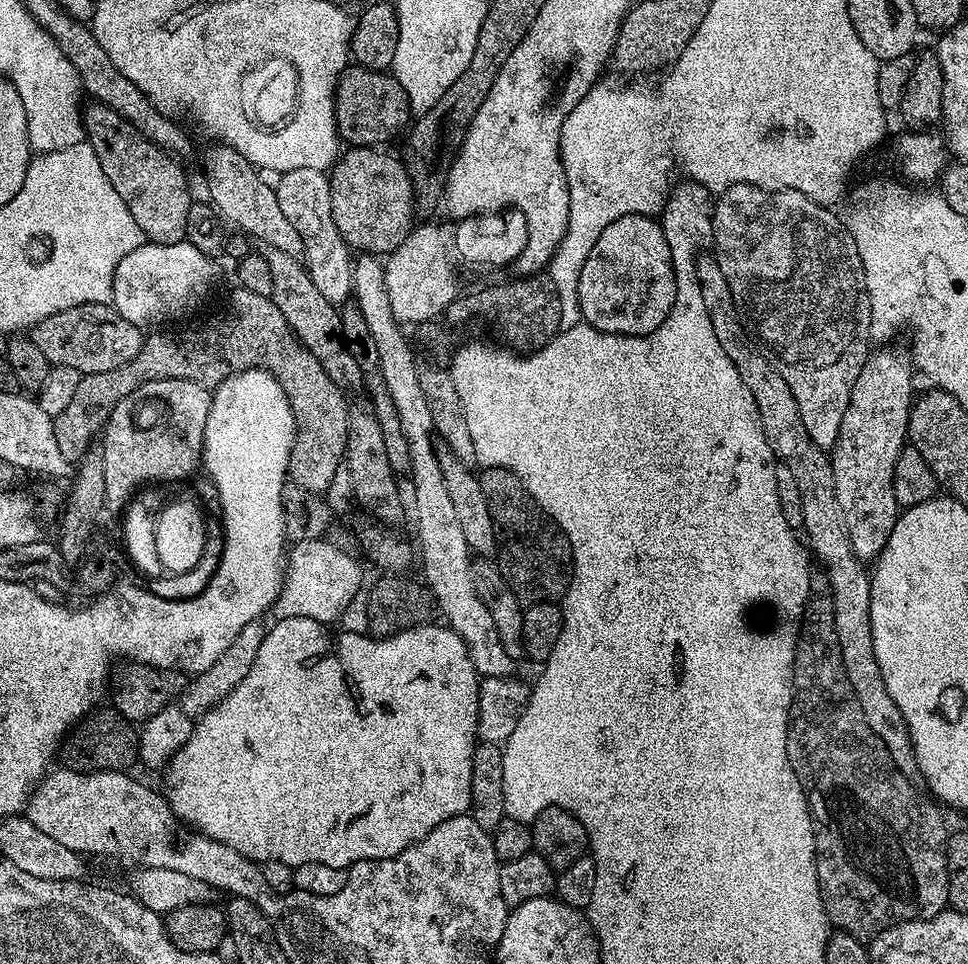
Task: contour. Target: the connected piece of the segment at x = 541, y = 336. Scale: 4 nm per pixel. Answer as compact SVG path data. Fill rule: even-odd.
M544 274L515 279L508 280L505 284L492 284L489 288L480 288L469 296L457 296L455 302L448 307L447 323L451 325L450 323L464 324L467 320L489 320L509 340L505 341L513 349L543 348L561 331L562 306L558 302L558 290L554 290L554 282Z

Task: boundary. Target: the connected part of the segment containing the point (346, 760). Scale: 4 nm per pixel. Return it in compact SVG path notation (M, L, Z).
M314 618L277 619L275 623L276 625L273 628L269 627L264 633L262 646L258 646L258 658L254 658L254 666L250 666L250 674L246 674L246 678L242 682L238 682L238 686L234 686L234 690L230 690L230 694L226 698L222 698L220 704L215 704L209 712L205 712L203 716L195 721L188 741L173 754L171 760L168 761L163 769L164 788L162 787L162 792L168 804L172 807L172 812L176 815L177 821L184 823L185 820L192 827L192 830L195 830L197 833L214 838L218 842L238 850L238 854L242 854L246 858L257 862L277 860L283 864L289 864L292 869L302 866L306 862L322 862L322 866L334 866L335 868L347 870L352 865L363 860L394 858L398 854L402 854L402 850L406 850L410 845L416 844L422 838L426 838L426 834L430 834L430 830L434 830L434 826L438 826L455 816L463 816L471 809L470 770L472 769L474 750L478 743L476 727L478 726L478 698L480 697L481 677L478 675L474 662L470 658L466 642L455 630L447 626L439 628L436 622L429 622L427 624L420 624L416 628L406 628L403 632L398 632L394 636L373 638L363 631L361 631L362 633L329 631L325 625L314 622Z

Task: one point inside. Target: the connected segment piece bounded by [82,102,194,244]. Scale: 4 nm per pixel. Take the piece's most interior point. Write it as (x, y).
(152, 184)

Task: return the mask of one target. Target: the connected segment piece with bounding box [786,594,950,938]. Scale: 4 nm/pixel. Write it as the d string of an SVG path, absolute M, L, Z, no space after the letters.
M828 594L813 595L804 605L804 619L800 625L800 635L796 637L796 657L792 663L792 710L788 714L786 750L790 758L790 766L800 783L803 784L804 793L808 795L808 809L812 812L812 822L816 826L816 873L820 883L820 896L824 899L824 912L839 931L849 932L852 936L868 938L907 920L929 920L949 907L948 838L950 828L944 825L944 816L939 812L941 809L923 791L920 793L908 781L911 779L901 772L894 758L890 758L890 750L886 750L882 738L878 738L878 734L870 730L870 722L866 722L866 714L862 714L862 706L858 706L858 694L854 694L854 686L850 686L850 678L846 678L846 666L842 666L842 650L838 646L838 634L834 626L834 602Z

